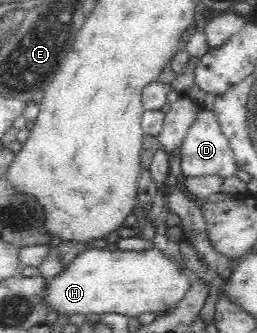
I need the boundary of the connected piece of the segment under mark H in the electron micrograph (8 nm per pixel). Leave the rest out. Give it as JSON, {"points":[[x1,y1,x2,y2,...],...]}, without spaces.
{"points":[[87,248,81,251,74,260,58,275,46,280,45,303,59,315,118,313,126,317,137,317,152,312,162,315,176,305,186,296,193,278,185,271,182,272,172,259,157,248,146,251,117,250,110,251,102,248]]}

